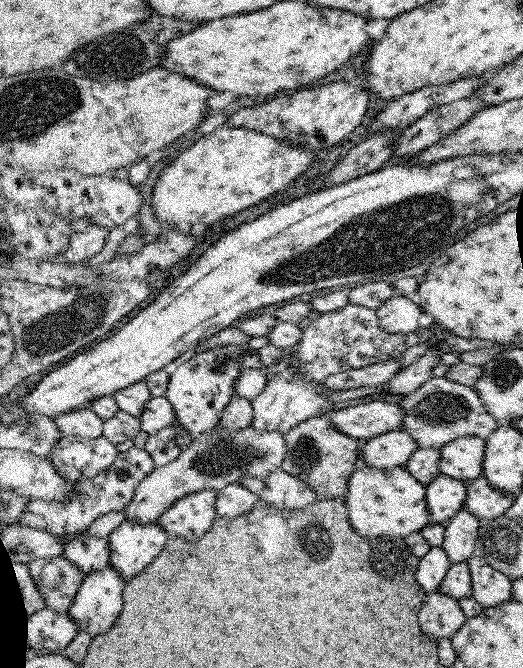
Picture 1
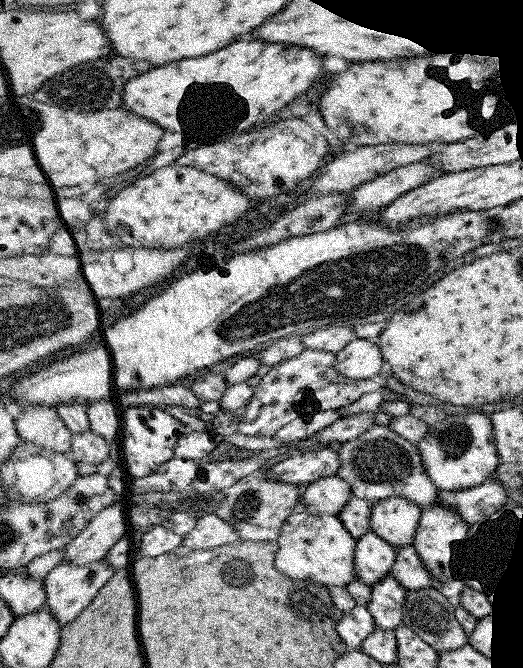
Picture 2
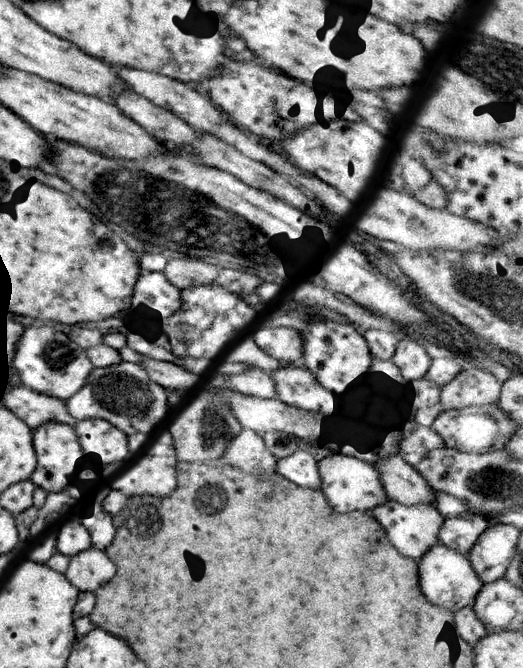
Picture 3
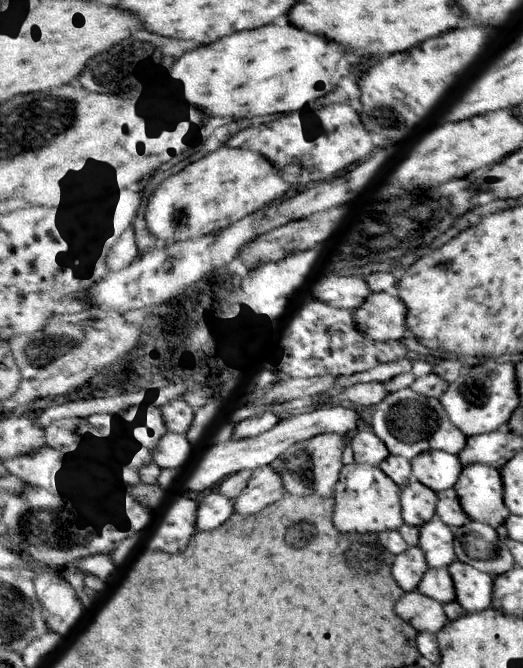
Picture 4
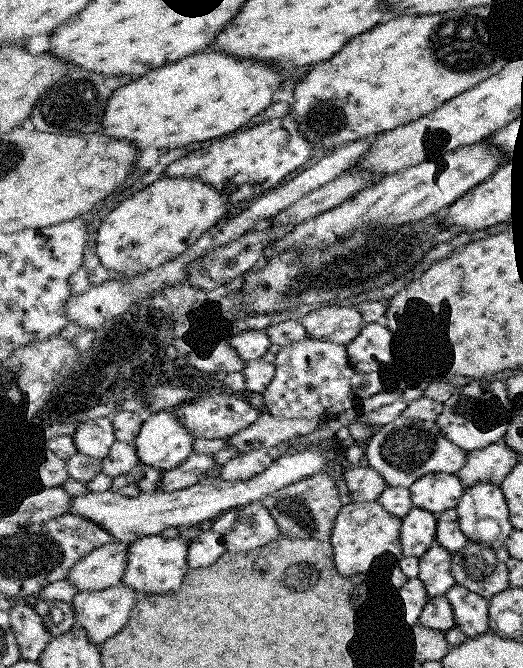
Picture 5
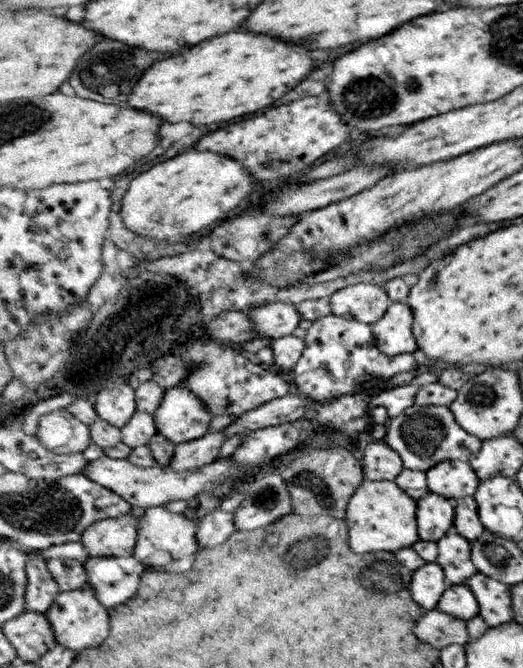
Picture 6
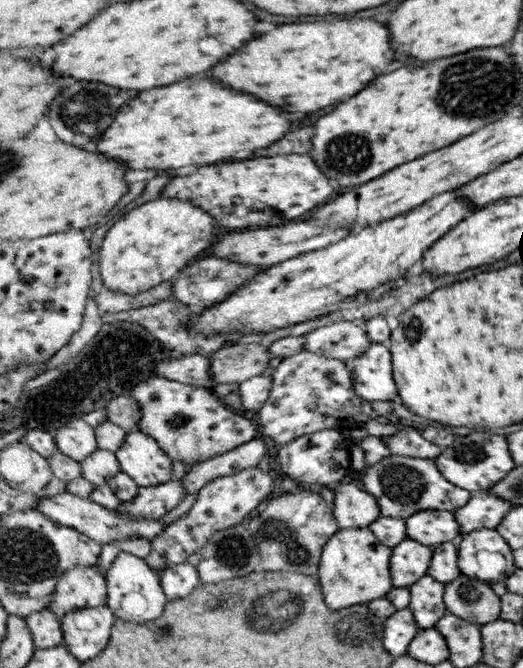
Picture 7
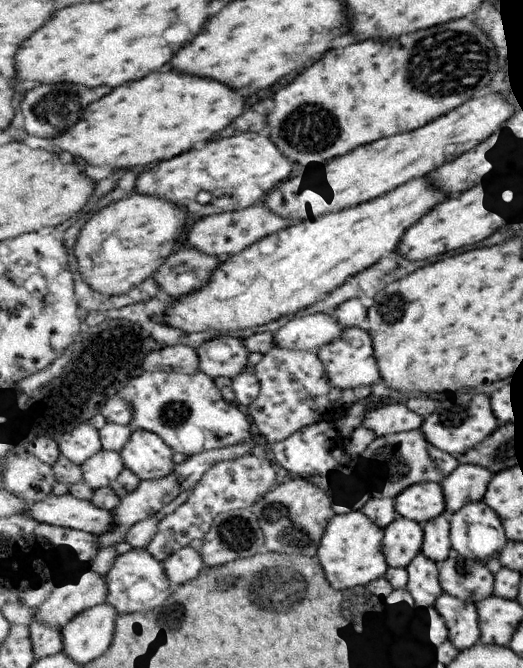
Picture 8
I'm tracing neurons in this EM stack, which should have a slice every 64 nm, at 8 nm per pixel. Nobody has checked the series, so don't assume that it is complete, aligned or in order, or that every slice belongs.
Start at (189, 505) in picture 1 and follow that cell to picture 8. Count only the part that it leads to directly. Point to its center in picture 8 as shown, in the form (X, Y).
(138, 583)

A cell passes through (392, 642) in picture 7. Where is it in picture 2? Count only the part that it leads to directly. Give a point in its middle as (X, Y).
(355, 629)

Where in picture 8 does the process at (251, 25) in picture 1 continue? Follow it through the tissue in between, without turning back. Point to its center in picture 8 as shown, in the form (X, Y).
(164, 116)

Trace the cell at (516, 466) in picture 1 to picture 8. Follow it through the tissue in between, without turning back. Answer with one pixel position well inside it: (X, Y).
(477, 532)

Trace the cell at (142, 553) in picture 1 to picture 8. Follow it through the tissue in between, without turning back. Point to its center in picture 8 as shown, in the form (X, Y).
(88, 637)

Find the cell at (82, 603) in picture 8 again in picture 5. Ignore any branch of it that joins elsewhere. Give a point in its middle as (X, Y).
(105, 568)

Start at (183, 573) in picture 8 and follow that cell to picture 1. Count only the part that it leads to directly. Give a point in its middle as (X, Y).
(233, 501)

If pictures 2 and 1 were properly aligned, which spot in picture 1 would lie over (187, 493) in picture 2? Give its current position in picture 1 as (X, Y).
(247, 441)

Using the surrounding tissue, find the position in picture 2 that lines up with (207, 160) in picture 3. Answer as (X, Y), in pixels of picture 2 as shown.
(315, 234)

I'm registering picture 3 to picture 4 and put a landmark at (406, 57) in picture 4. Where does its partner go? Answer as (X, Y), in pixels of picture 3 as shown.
(180, 3)

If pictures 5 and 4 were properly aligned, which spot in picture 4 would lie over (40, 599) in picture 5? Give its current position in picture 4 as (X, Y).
(71, 575)

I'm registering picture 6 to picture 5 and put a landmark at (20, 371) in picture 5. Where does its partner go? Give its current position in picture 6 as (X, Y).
(45, 329)

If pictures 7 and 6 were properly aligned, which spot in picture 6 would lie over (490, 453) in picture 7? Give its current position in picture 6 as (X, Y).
(498, 394)

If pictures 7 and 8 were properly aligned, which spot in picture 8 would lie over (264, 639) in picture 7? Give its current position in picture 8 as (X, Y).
(275, 615)

